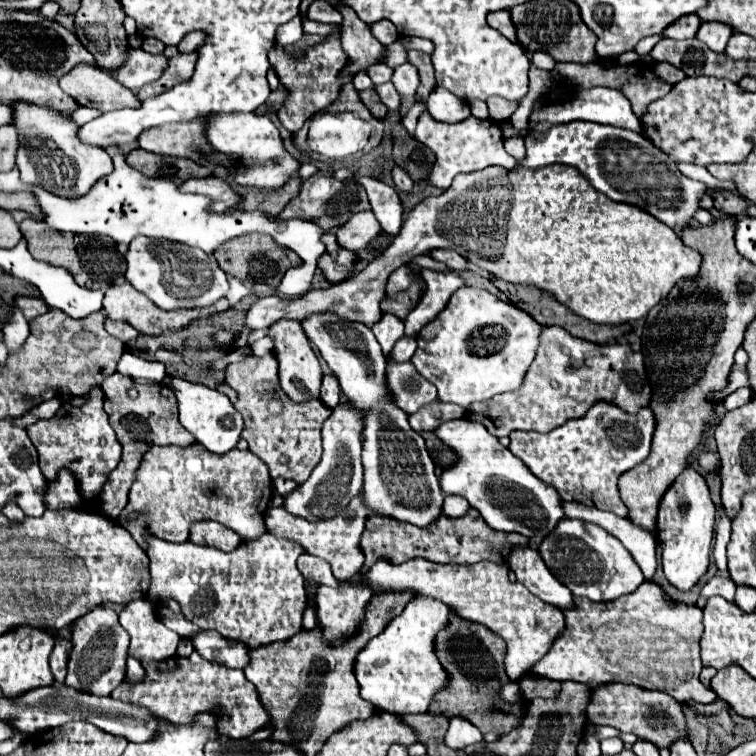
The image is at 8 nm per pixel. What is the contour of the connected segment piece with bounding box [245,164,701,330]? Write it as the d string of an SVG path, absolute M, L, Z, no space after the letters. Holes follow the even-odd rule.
M551 164L537 170L519 166L509 172L501 166L489 166L477 172L459 174L453 180L451 188L447 188L441 196L425 198L423 202L407 210L401 232L395 236L393 244L355 276L347 278L341 284L333 284L325 290L311 290L295 300L279 296L261 298L249 308L245 316L245 326L251 330L263 330L281 318L303 320L311 314L323 312L337 314L343 320L373 326L383 316L379 304L385 294L387 276L395 268L409 264L415 256L427 254L435 248L455 250L479 268L491 266L489 274L505 282L521 286L539 286L541 290L555 294L555 298L559 298L559 302L575 310L575 314L595 324L625 324L643 318L655 304L659 304L659 300L663 300L671 292L671 288L681 278L693 278L701 262L701 256L695 250L687 248L669 226L663 226L663 222L659 222L657 218L653 218L637 206L607 200L573 166ZM491 170L503 170L503 178L491 178Z

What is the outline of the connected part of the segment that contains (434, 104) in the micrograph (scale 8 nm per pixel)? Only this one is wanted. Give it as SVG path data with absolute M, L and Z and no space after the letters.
M435 88L431 92L427 100L427 110L435 120L445 124L457 124L471 114L467 102L461 102L457 96L453 96L449 90L443 88Z

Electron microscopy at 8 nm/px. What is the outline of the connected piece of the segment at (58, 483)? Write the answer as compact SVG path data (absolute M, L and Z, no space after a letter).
M59 470L57 480L47 482L47 490L43 494L43 502L49 510L63 512L63 510L87 510L95 514L103 514L99 506L99 498L83 500L79 494L79 484L75 482L75 476L71 470Z

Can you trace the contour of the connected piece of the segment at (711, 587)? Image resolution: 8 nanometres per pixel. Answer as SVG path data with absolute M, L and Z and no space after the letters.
M713 576L701 590L701 596L709 598L709 596L723 596L725 600L733 600L735 596L735 582L731 582L729 578L723 576Z

